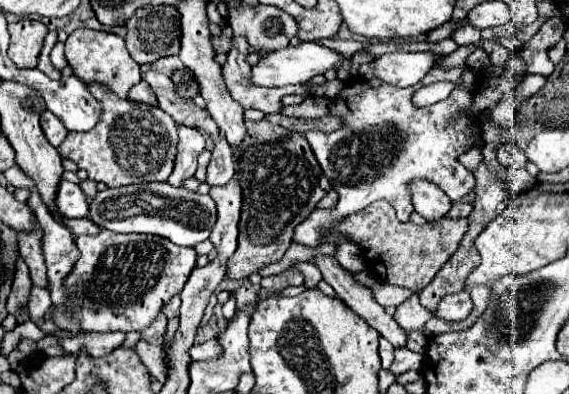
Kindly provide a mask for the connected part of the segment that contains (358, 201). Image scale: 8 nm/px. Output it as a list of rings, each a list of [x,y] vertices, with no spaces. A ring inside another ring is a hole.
[[[440,60],[422,78],[422,82],[412,88],[394,88],[378,78],[364,80],[356,76],[348,80],[344,90],[330,104],[330,114],[340,116],[344,120],[344,128],[330,134],[306,132],[306,140],[312,146],[324,176],[330,180],[340,198],[332,210],[316,208],[308,216],[308,220],[298,224],[294,232],[296,242],[316,248],[322,242],[318,236],[320,226],[332,232],[332,240],[348,240],[332,230],[334,224],[344,216],[370,206],[374,200],[390,202],[396,214],[402,216],[402,222],[408,222],[408,216],[412,212],[408,184],[416,178],[438,184],[452,202],[462,200],[468,192],[472,192],[474,176],[458,162],[458,156],[470,150],[476,138],[476,134],[468,128],[468,120],[460,116],[464,110],[470,110],[472,92],[464,90],[458,84],[462,66],[440,70],[438,64]],[[440,80],[452,82],[456,86],[446,100],[428,108],[412,106],[410,98],[416,88]]]

